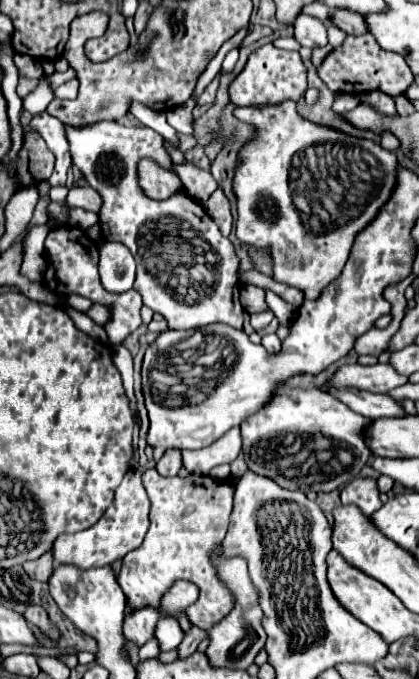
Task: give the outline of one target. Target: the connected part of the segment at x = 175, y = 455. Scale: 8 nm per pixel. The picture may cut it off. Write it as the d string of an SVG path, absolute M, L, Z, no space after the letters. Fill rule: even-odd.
M169 450L169 454L165 454L155 466L155 470L161 476L175 476L179 472L179 468L181 468L181 452L177 452L177 450Z

